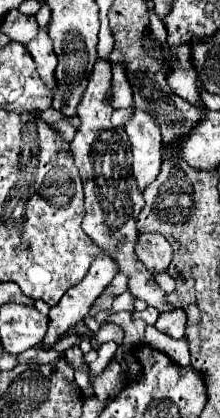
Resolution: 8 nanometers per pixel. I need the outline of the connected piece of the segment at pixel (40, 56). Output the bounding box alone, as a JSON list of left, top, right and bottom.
[27,29,57,91]

